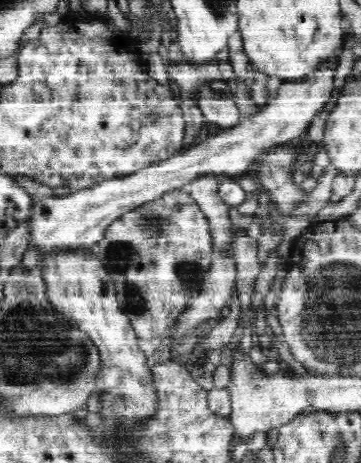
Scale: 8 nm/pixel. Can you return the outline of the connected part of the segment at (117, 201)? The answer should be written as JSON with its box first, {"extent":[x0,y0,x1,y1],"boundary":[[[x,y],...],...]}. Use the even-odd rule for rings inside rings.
{"extent":[26,65,334,269],"boundary":[[[326,65],[316,69],[316,72],[309,74],[302,81],[283,82],[279,86],[276,98],[265,103],[262,108],[252,118],[242,119],[241,122],[230,129],[220,130],[215,134],[203,137],[199,144],[184,148],[180,153],[170,156],[160,162],[151,164],[146,168],[137,170],[124,178],[108,179],[91,187],[80,188],[80,190],[71,191],[71,193],[59,197],[47,198],[36,201],[33,206],[31,217],[26,222],[28,227],[28,244],[36,248],[38,255],[32,257],[38,258],[37,269],[48,257],[56,253],[86,253],[96,249],[96,245],[104,238],[106,229],[116,218],[124,212],[132,210],[138,204],[144,204],[148,200],[154,200],[162,196],[164,192],[174,188],[180,189],[184,184],[191,183],[195,178],[207,174],[229,174],[232,177],[239,178],[252,169],[255,160],[262,155],[268,154],[274,148],[283,146],[288,140],[292,140],[307,132],[311,121],[318,111],[322,111],[331,96],[334,82],[334,66]]]}

